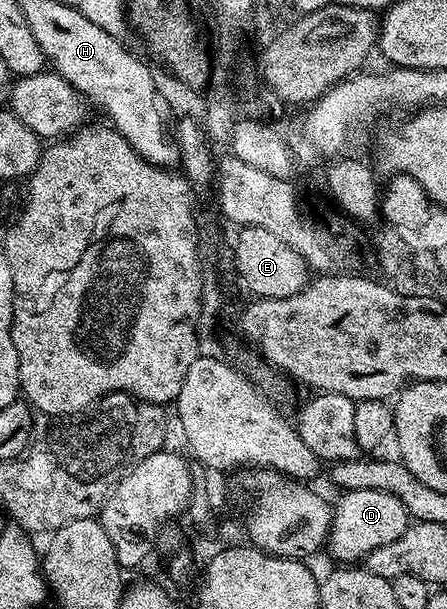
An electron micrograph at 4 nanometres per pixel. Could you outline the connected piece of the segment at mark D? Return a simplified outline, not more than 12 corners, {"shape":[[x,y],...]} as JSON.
{"shape":[[346,491],[327,551],[353,565],[411,526],[403,501]]}

